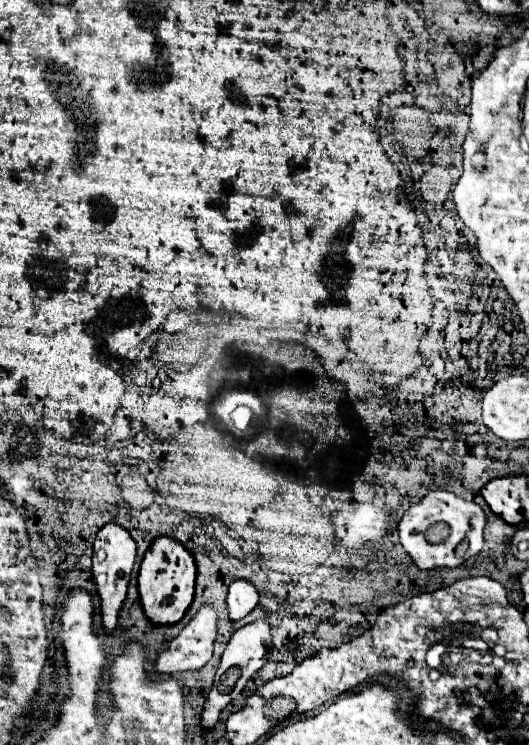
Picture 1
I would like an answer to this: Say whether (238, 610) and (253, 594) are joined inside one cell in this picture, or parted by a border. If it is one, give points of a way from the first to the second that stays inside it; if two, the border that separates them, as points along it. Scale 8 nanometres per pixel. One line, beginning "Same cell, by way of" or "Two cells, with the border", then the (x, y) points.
Same cell, by way of (246, 603)

